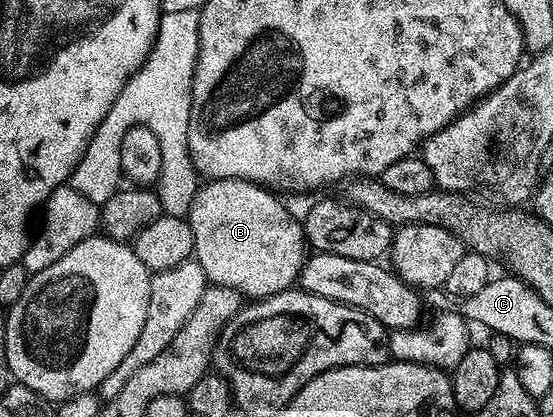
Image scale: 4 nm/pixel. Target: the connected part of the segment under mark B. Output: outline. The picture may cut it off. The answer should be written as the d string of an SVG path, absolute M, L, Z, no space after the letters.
M211 179L203 182L199 186L196 197L192 201L190 206L190 213L188 216L188 222L192 233L194 234L194 253L193 258L200 265L200 269L204 269L207 280L211 284L220 287L230 287L239 295L245 297L250 301L257 301L260 299L266 299L269 295L279 295L281 291L291 290L295 286L296 280L302 274L302 265L308 258L308 244L306 236L304 234L304 227L301 222L298 223L294 220L294 215L277 199L273 190L267 189L259 184L250 183L246 179Z

